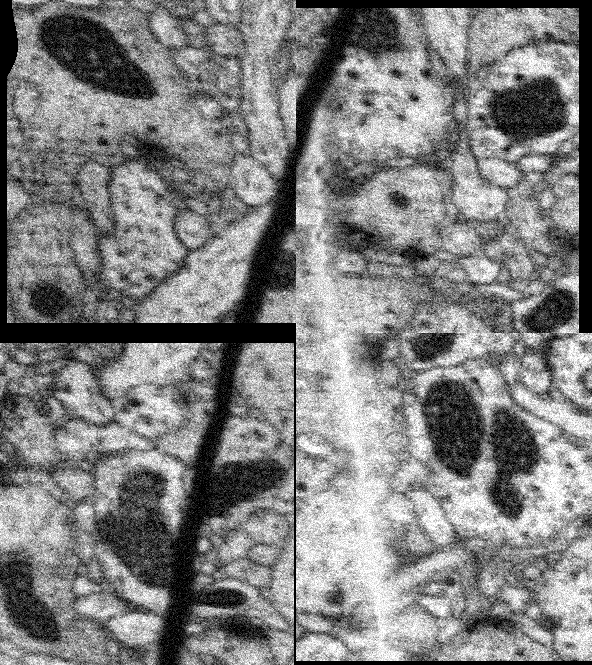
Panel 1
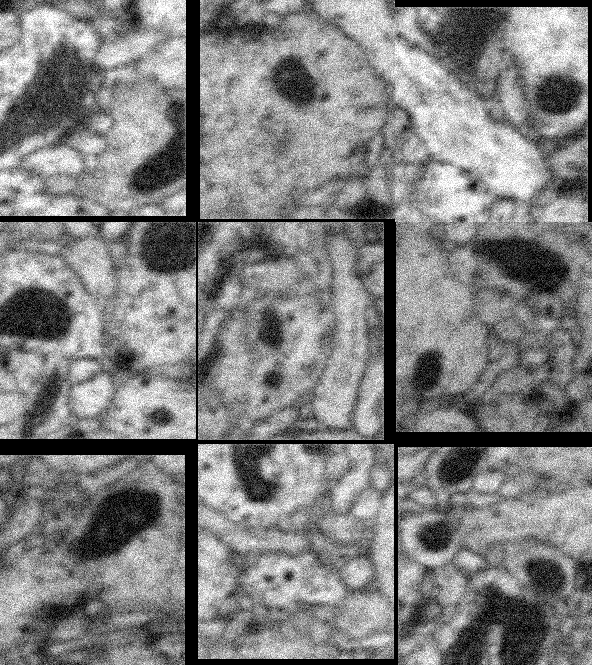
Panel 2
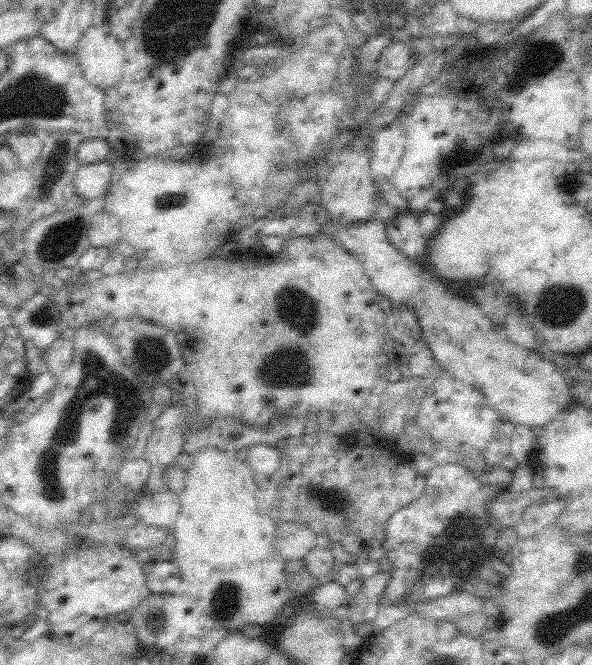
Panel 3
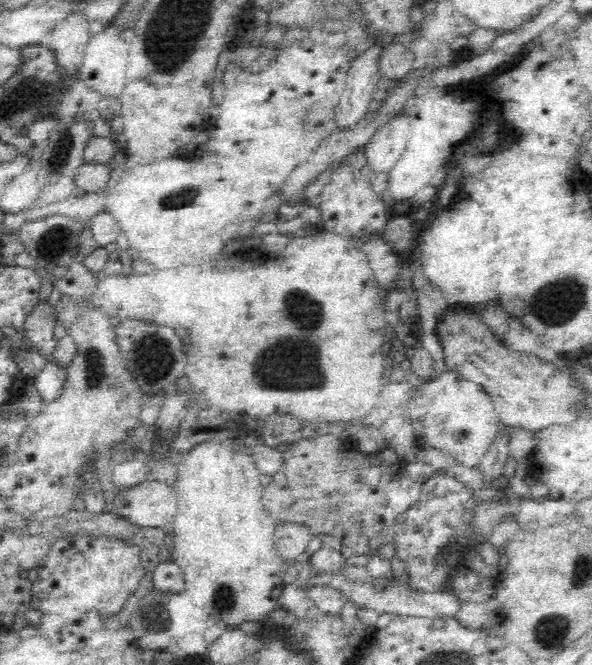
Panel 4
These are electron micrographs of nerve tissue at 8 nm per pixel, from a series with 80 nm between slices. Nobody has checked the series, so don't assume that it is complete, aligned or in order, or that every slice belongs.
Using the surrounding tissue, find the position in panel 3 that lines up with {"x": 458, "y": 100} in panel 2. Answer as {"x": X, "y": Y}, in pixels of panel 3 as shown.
{"x": 463, "y": 315}

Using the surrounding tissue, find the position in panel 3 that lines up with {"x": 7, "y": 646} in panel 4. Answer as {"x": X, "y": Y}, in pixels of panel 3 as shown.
{"x": 7, "y": 646}

